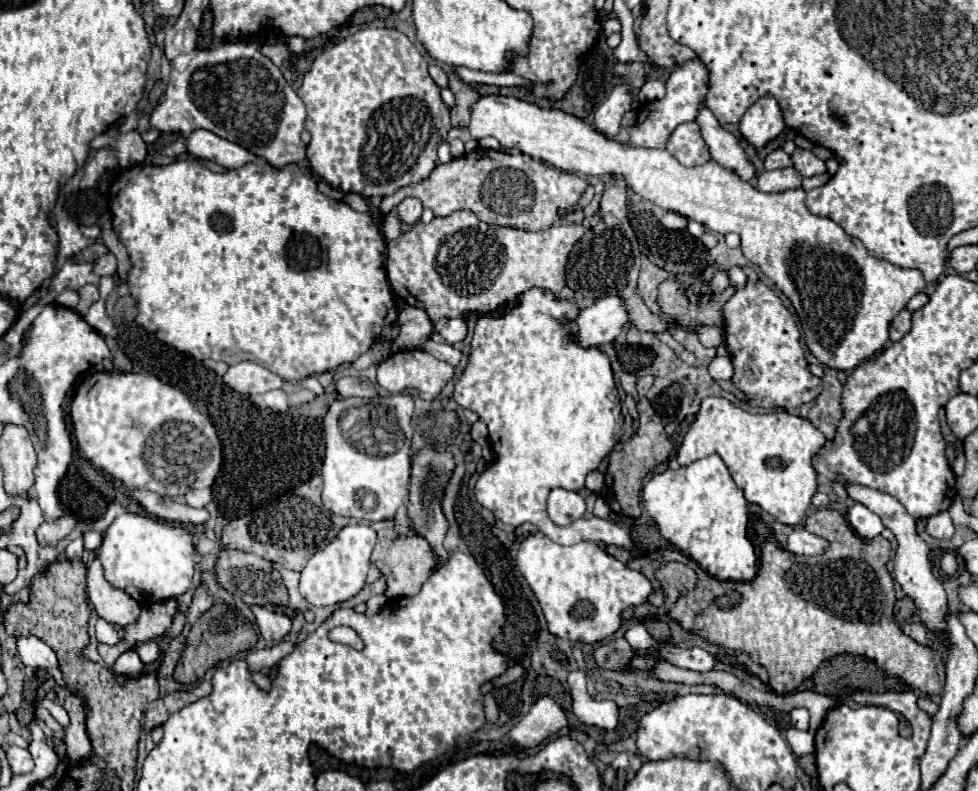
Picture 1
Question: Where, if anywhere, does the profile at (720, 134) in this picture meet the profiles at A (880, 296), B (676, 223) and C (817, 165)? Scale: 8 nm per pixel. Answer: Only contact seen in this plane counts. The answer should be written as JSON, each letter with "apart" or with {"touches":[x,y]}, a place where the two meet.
{"A":{"touches":[731,170]},"B":"apart","C":"apart"}

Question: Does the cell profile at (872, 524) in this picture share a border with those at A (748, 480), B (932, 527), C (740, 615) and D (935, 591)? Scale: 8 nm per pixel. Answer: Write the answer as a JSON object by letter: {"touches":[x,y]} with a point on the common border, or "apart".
{"A":"apart","B":"apart","C":{"touches":[859,535]},"D":{"touches":[871,511]}}

